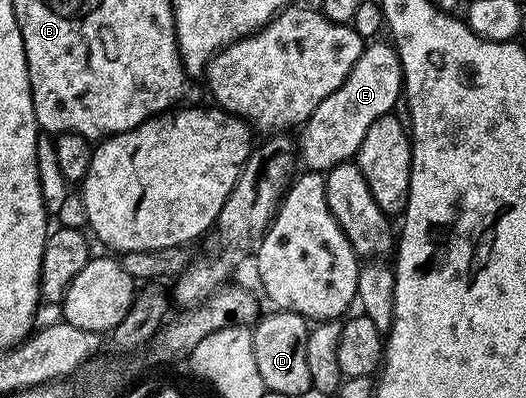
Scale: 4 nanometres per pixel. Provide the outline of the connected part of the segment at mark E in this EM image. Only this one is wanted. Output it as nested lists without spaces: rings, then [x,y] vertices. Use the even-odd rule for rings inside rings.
[[[370,43],[361,54],[359,60],[355,62],[355,67],[348,73],[347,80],[311,112],[309,119],[300,127],[299,133],[299,162],[306,171],[324,172],[330,170],[335,164],[350,161],[362,144],[364,136],[371,124],[381,115],[390,113],[403,96],[404,78],[402,76],[401,61],[398,59],[396,50],[390,43],[379,44]]]

